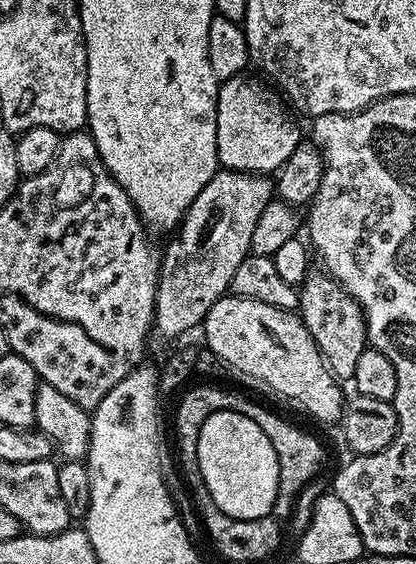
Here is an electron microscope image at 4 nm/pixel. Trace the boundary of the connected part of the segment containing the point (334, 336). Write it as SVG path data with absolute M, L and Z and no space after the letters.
M328 273L320 274L310 274L301 284L299 314L307 325L307 333L311 333L319 353L324 357L326 367L339 381L349 381L369 341L369 334L365 332L365 312Z

